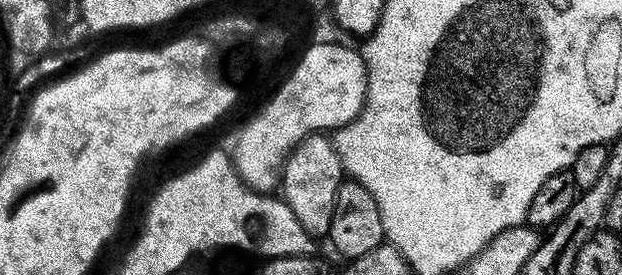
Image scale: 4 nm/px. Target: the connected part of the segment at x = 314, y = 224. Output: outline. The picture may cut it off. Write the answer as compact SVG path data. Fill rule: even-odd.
M316 133L305 137L287 157L282 169L281 197L311 238L321 239L328 236L336 191L344 177L345 172L335 151L334 142L324 134Z

